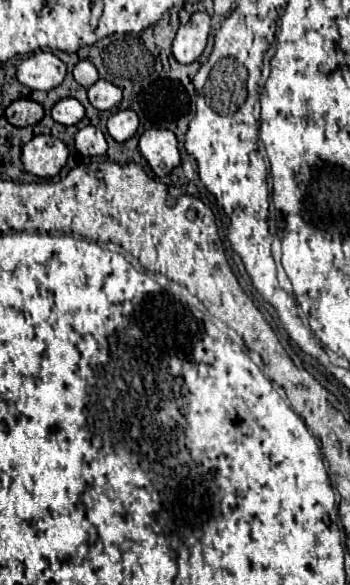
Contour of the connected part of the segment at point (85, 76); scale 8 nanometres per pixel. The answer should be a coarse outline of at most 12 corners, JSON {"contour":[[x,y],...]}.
{"contour":[[80,61],[74,67],[74,79],[82,87],[98,81],[92,61]]}

